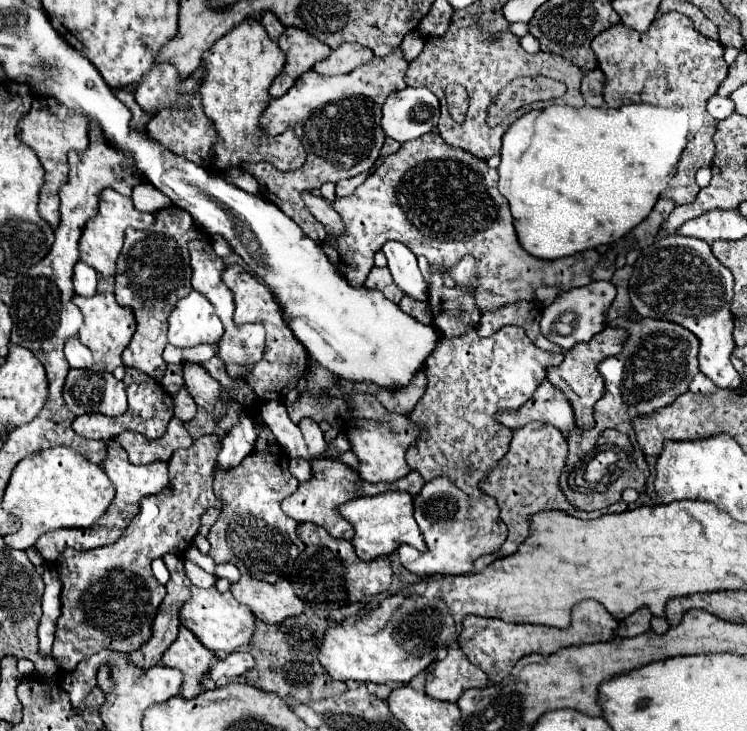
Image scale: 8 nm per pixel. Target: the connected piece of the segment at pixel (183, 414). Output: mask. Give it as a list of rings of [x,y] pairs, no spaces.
[[[179,389],[179,393],[173,397],[173,403],[175,403],[175,417],[177,419],[181,419],[181,421],[191,421],[193,419],[195,401],[185,389]]]

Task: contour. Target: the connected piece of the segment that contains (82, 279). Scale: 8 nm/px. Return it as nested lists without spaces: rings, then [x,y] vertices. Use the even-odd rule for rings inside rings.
[[[79,261],[75,265],[75,275],[73,275],[73,285],[75,285],[75,293],[83,295],[83,297],[93,297],[97,293],[97,273],[93,267],[89,267],[87,263]]]

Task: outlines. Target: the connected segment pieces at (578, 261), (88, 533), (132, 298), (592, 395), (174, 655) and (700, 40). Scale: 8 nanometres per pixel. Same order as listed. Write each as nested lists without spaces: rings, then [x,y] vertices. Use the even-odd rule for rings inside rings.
[[[437,131],[423,135],[421,139],[407,141],[395,155],[389,155],[377,169],[367,177],[363,185],[359,185],[349,197],[337,197],[333,209],[341,215],[347,233],[339,239],[325,239],[323,251],[329,261],[337,267],[337,271],[355,287],[361,287],[373,269],[373,255],[383,247],[385,241],[395,239],[405,243],[415,255],[423,255],[429,261],[433,271],[443,275],[445,287],[457,287],[455,279],[449,275],[449,269],[455,267],[465,255],[471,255],[477,263],[477,291],[475,303],[481,311],[495,311],[499,307],[517,303],[517,301],[533,301],[533,293],[537,287],[557,285],[561,291],[569,291],[573,287],[583,287],[591,283],[591,269],[599,261],[597,251],[581,251],[573,257],[563,257],[555,261],[537,259],[523,251],[517,241],[515,229],[511,225],[509,203],[497,189],[497,171],[491,169],[483,159],[447,145]],[[409,211],[417,211],[417,227],[409,219]]]
[[[115,439],[105,441],[105,445],[107,445],[107,457],[103,459],[101,467],[103,467],[103,471],[107,473],[107,477],[111,479],[111,483],[115,487],[115,499],[107,507],[105,515],[93,527],[87,527],[87,529],[55,529],[55,531],[43,533],[37,539],[35,547],[45,557],[47,563],[53,563],[57,559],[57,555],[67,547],[77,549],[77,551],[89,551],[89,549],[95,549],[95,547],[115,543],[121,537],[121,531],[125,531],[129,521],[137,515],[139,499],[145,497],[145,495],[159,493],[169,485],[169,481],[167,481],[169,479],[167,477],[167,463],[165,461],[155,461],[155,463],[149,463],[149,465],[131,465],[127,455],[125,455],[125,449]]]
[[[175,205],[157,211],[155,223],[149,229],[139,231],[129,227],[125,231],[125,245],[117,259],[115,299],[119,305],[127,305],[133,309],[137,327],[131,337],[131,343],[125,347],[121,357],[125,367],[139,369],[157,381],[165,375],[167,369],[167,363],[163,361],[161,353],[167,345],[169,311],[175,307],[177,299],[193,291],[187,243],[199,237],[201,231],[195,225],[193,217],[187,211],[177,209]]]
[[[605,327],[591,341],[577,343],[573,349],[569,349],[565,353],[563,363],[557,365],[557,367],[551,367],[551,371],[547,371],[547,379],[567,395],[567,399],[569,399],[569,403],[573,407],[575,427],[579,427],[579,429],[591,429],[595,425],[595,421],[593,421],[593,405],[597,403],[597,399],[603,397],[603,391],[605,391],[603,389],[603,377],[597,371],[597,365],[603,359],[607,359],[611,355],[617,355],[621,351],[623,343],[625,343],[625,331],[623,329]]]
[[[183,625],[179,627],[179,635],[173,641],[173,645],[161,657],[163,665],[175,667],[183,673],[181,695],[189,697],[189,699],[193,699],[195,695],[199,695],[203,691],[201,681],[209,673],[213,659],[215,659],[213,653],[209,649],[205,649],[199,643],[199,639]]]
[[[665,13],[659,15],[651,27],[649,33],[639,33],[623,23],[613,25],[611,29],[601,31],[593,43],[591,43],[597,59],[599,59],[599,69],[605,73],[605,87],[603,87],[603,97],[607,107],[621,107],[629,103],[649,103],[649,105],[659,105],[665,109],[673,109],[679,113],[679,117],[687,125],[687,145],[685,151],[681,153],[681,159],[677,163],[677,173],[671,177],[669,187],[663,191],[665,197],[673,199],[677,205],[691,203],[699,191],[699,185],[695,183],[695,173],[701,167],[709,167],[711,159],[715,155],[715,143],[713,143],[713,131],[715,131],[715,119],[707,113],[705,105],[707,99],[717,91],[721,85],[721,79],[727,75],[727,63],[723,59],[723,45],[715,39],[709,39],[695,31],[693,21],[685,17],[683,13]]]

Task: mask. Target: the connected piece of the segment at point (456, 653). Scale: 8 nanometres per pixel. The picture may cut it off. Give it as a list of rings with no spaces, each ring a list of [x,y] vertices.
[[[449,649],[447,657],[437,661],[425,675],[425,693],[439,701],[457,701],[465,689],[483,689],[487,683],[487,675],[469,663],[461,649]]]

